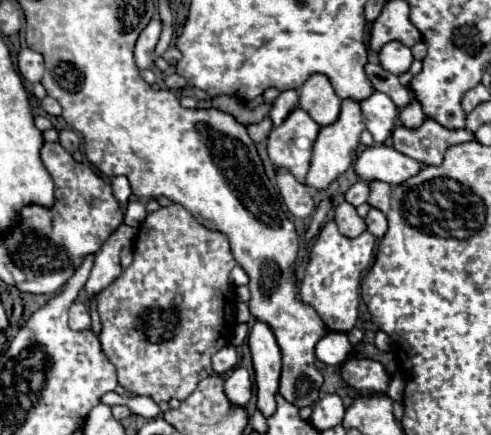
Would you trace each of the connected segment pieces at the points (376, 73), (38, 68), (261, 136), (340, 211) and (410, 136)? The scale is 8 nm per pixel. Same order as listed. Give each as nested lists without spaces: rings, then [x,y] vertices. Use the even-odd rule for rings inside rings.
[[[366,63],[364,65],[364,71],[372,83],[372,87],[380,93],[386,93],[398,109],[404,109],[406,105],[410,105],[414,99],[410,97],[408,89],[398,81],[396,75],[388,73],[386,69],[382,69],[382,65],[376,65],[376,63]]]
[[[22,49],[18,55],[18,69],[20,75],[30,81],[30,83],[38,83],[44,75],[44,59],[40,53],[32,51],[32,49]]]
[[[264,117],[260,123],[256,123],[256,125],[248,125],[248,133],[250,133],[250,137],[252,137],[252,141],[264,141],[266,137],[268,137],[268,133],[270,133],[270,129],[272,129],[272,121],[270,121],[270,117]]]
[[[342,201],[342,203],[334,209],[334,221],[336,221],[340,233],[342,233],[344,237],[350,237],[350,239],[354,239],[354,237],[358,237],[360,233],[366,231],[364,219],[360,219],[358,213],[356,213],[356,209],[354,209],[350,203],[346,203],[346,201]]]
[[[426,119],[424,125],[416,131],[406,127],[396,127],[392,131],[394,149],[426,165],[440,165],[448,147],[468,143],[474,139],[474,133],[470,133],[468,129],[450,131],[432,119]]]

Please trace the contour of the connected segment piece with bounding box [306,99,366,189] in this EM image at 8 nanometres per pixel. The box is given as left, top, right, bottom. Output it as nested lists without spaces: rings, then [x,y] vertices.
[[[344,99],[342,107],[340,107],[340,115],[332,125],[324,125],[316,137],[314,143],[314,151],[312,151],[312,163],[310,163],[310,171],[306,177],[306,185],[316,187],[316,189],[324,189],[328,187],[334,179],[340,177],[340,173],[344,173],[354,157],[356,157],[356,149],[360,145],[360,133],[364,131],[364,123],[362,123],[362,109],[360,103],[354,99]]]

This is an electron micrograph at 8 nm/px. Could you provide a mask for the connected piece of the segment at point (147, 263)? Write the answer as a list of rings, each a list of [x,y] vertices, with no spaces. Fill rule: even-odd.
[[[170,203],[158,211],[148,213],[144,225],[140,227],[134,261],[122,271],[122,275],[98,295],[98,313],[100,313],[100,343],[106,357],[114,363],[118,371],[118,383],[132,395],[152,397],[156,403],[170,401],[172,397],[184,401],[202,379],[210,377],[212,365],[210,357],[230,343],[230,333],[236,325],[234,319],[234,285],[230,283],[230,271],[236,267],[236,259],[230,249],[230,241],[222,231],[210,231],[198,223],[180,203]],[[168,319],[166,327],[160,325],[160,333],[154,339],[148,337],[148,329],[154,329],[152,321]],[[170,333],[170,337],[160,337]]]

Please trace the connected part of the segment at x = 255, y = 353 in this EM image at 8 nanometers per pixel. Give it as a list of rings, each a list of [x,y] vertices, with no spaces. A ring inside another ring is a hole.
[[[256,321],[248,335],[248,345],[252,353],[252,363],[254,363],[254,379],[256,379],[256,395],[258,395],[258,409],[264,413],[264,417],[270,417],[276,411],[276,401],[274,395],[278,393],[278,381],[280,381],[280,353],[276,353],[274,347],[278,347],[274,333],[266,323]],[[272,337],[272,339],[268,339]],[[268,349],[270,351],[262,351]]]

